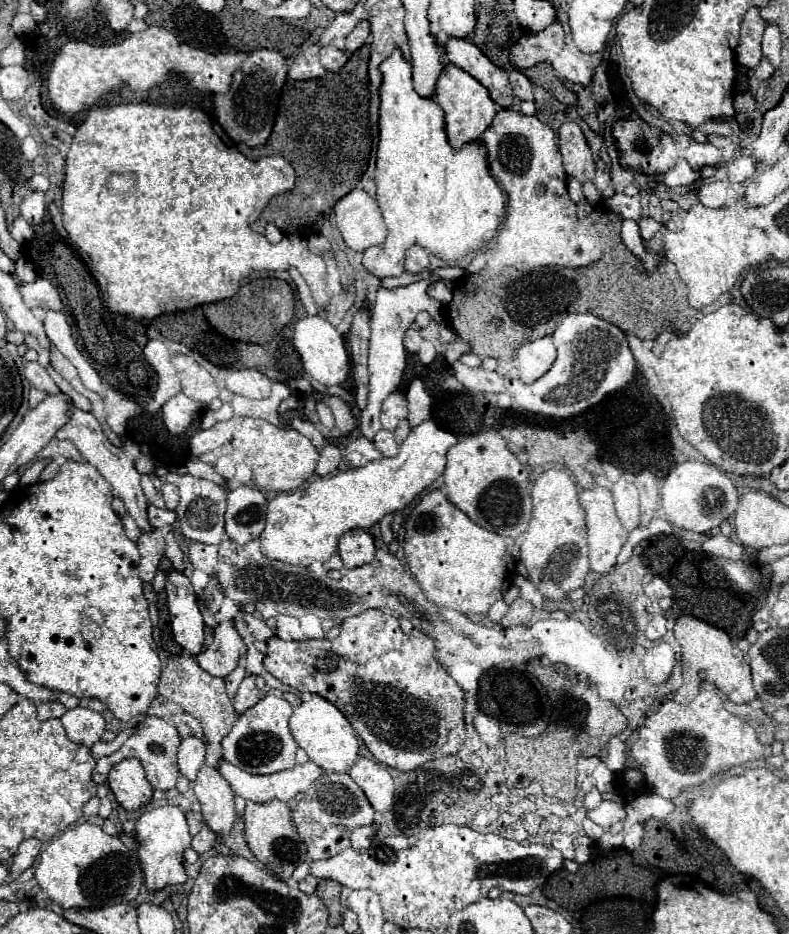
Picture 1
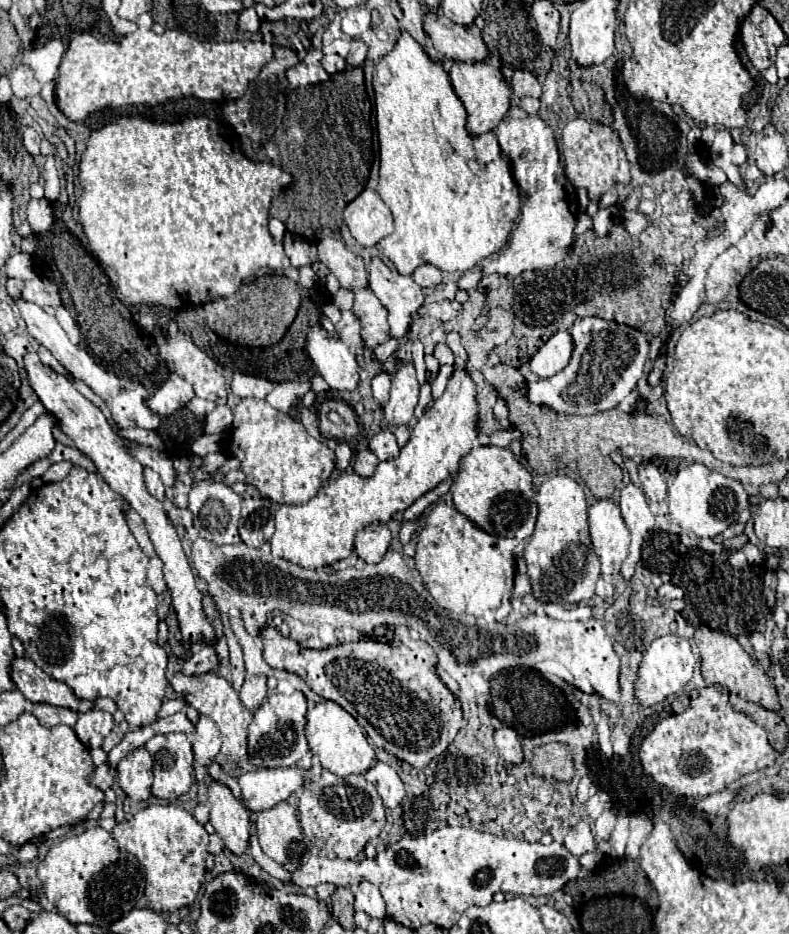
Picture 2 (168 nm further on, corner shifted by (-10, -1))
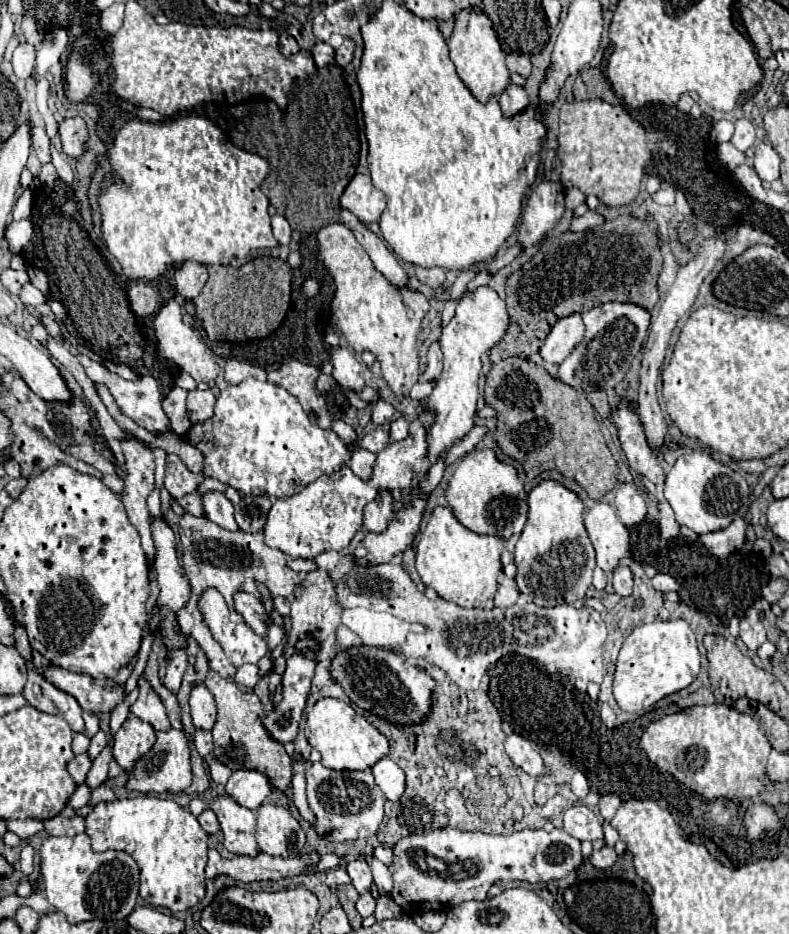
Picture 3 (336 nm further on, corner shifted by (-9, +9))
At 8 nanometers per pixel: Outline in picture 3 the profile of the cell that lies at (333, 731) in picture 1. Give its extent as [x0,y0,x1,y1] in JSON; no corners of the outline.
[305,698,389,770]

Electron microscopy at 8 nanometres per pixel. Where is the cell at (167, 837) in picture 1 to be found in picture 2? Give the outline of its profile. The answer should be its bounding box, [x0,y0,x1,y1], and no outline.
[110,804,208,912]

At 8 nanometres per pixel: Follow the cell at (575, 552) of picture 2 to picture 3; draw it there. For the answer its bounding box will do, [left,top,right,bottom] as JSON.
[515,480,596,606]

